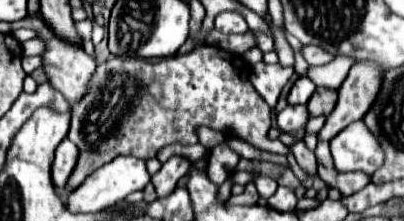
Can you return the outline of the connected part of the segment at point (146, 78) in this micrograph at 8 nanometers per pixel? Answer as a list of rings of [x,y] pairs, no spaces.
[[[198,45],[194,51],[178,57],[164,59],[140,59],[140,57],[116,57],[110,55],[106,63],[98,65],[84,97],[72,105],[72,125],[68,139],[76,143],[80,149],[78,163],[66,183],[66,187],[56,189],[56,193],[66,199],[86,177],[90,177],[98,167],[110,163],[118,155],[134,155],[140,159],[152,159],[158,151],[172,143],[194,145],[198,143],[198,127],[210,127],[224,135],[238,135],[240,139],[252,143],[258,149],[272,153],[288,153],[288,147],[280,143],[280,139],[268,139],[270,129],[270,107],[260,99],[260,95],[252,89],[250,81],[250,65],[240,57],[232,55],[216,45]]]

